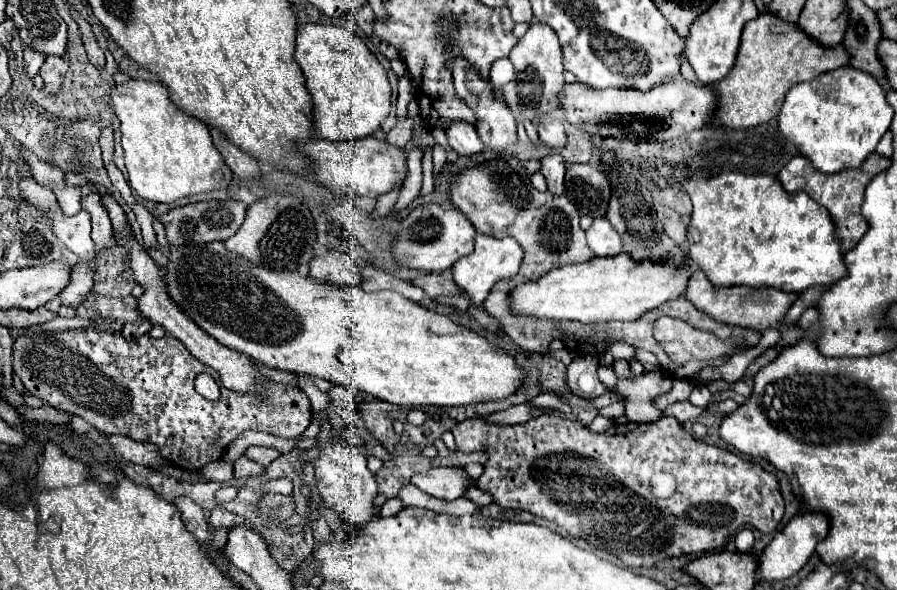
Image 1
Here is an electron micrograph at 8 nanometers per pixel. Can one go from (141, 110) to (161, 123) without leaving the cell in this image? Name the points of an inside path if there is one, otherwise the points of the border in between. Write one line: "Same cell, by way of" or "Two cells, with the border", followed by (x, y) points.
Same cell, by way of (152, 114)

